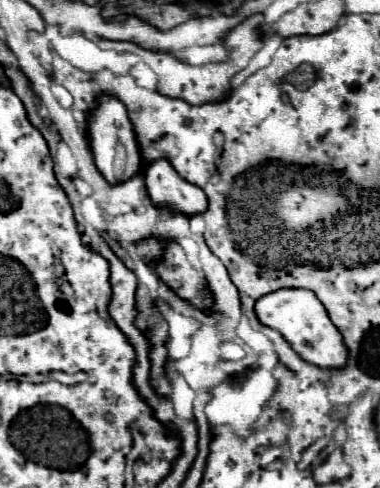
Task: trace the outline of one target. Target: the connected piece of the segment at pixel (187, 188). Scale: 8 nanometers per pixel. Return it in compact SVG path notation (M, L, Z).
M167 159L153 161L145 169L145 185L155 207L171 209L183 215L197 215L207 209L203 189L181 179Z

